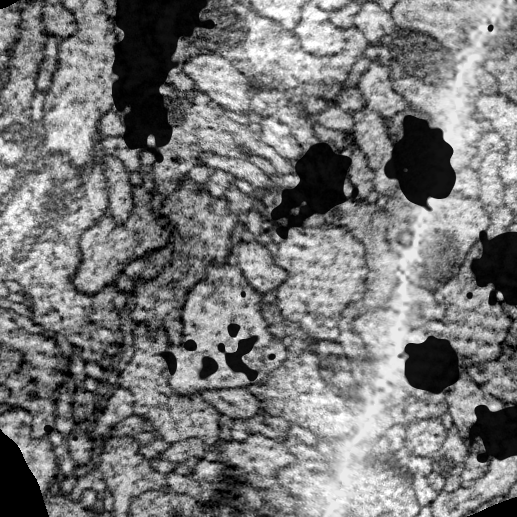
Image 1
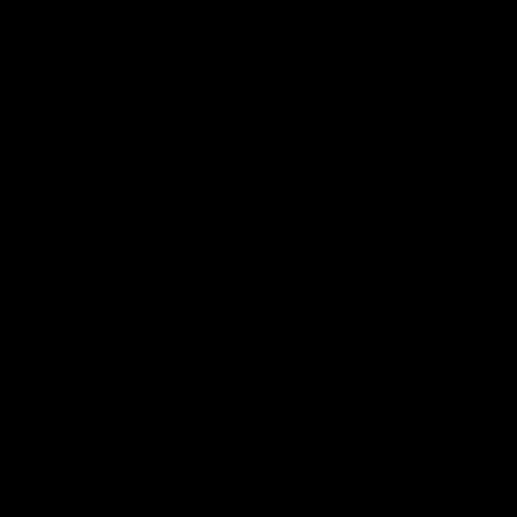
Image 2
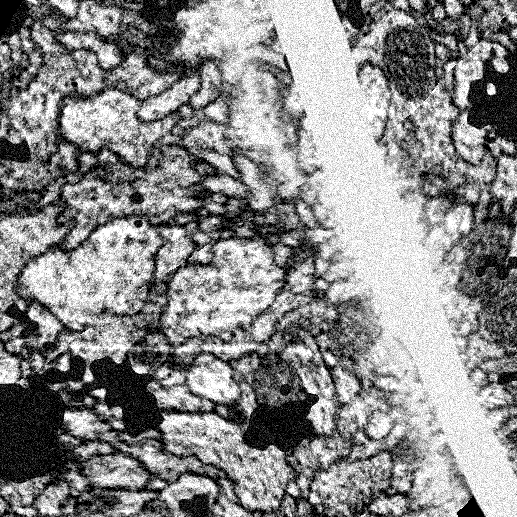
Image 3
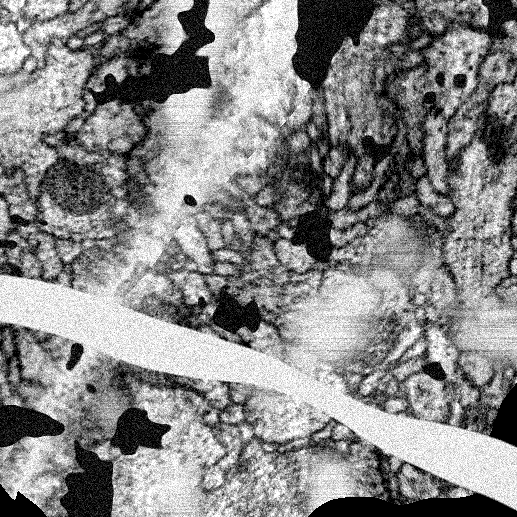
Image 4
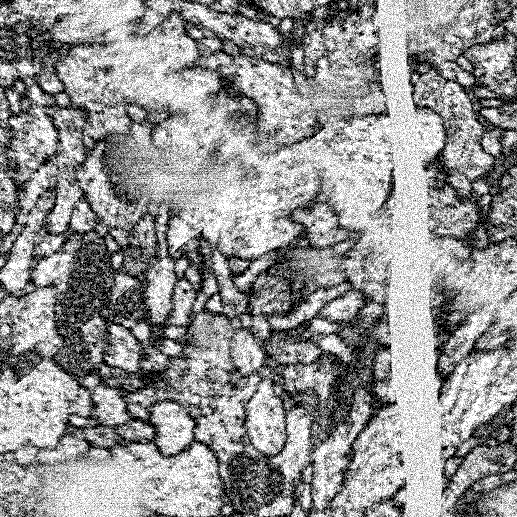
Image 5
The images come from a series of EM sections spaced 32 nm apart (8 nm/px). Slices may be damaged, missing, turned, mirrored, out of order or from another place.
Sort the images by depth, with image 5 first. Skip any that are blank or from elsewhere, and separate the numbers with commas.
5, 4, 3, 1

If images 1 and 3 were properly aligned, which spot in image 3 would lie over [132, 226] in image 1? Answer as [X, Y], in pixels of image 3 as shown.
[143, 128]

